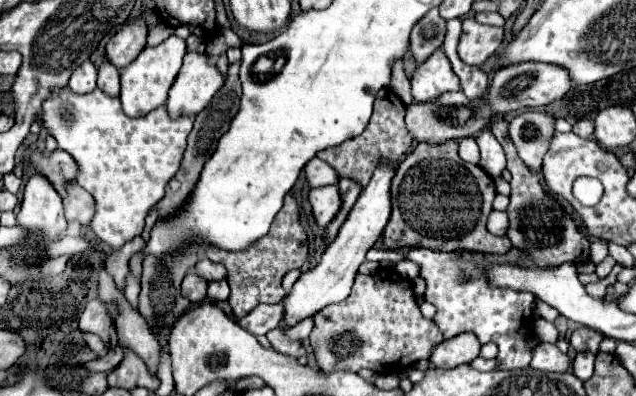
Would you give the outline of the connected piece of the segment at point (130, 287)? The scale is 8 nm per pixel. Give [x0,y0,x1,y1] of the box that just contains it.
[124,273,140,309]

